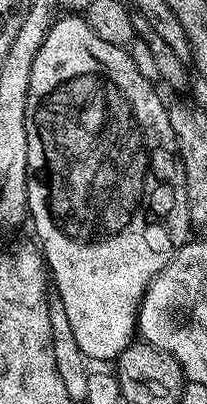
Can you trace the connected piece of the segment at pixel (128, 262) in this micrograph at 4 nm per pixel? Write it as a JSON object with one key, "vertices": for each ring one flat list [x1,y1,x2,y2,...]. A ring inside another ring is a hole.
{"vertices":[[57,16,49,27,30,73,29,98,26,99,25,111,26,142,29,144,28,211,30,225,36,228,35,236,43,252,55,296,60,298,62,307,66,307,66,319,70,319,70,327,74,327,74,340,78,347,82,347,82,355,92,363,111,362,122,351,126,351,137,336,136,315,140,312,140,301,148,290,148,284,175,259,176,252,190,240,186,175,174,139,174,127,170,127,168,105,156,94,157,86,147,81,138,67,134,67,131,52,98,39,98,35,94,35,94,31,90,31,84,22,83,16,64,16,68,17]]}

